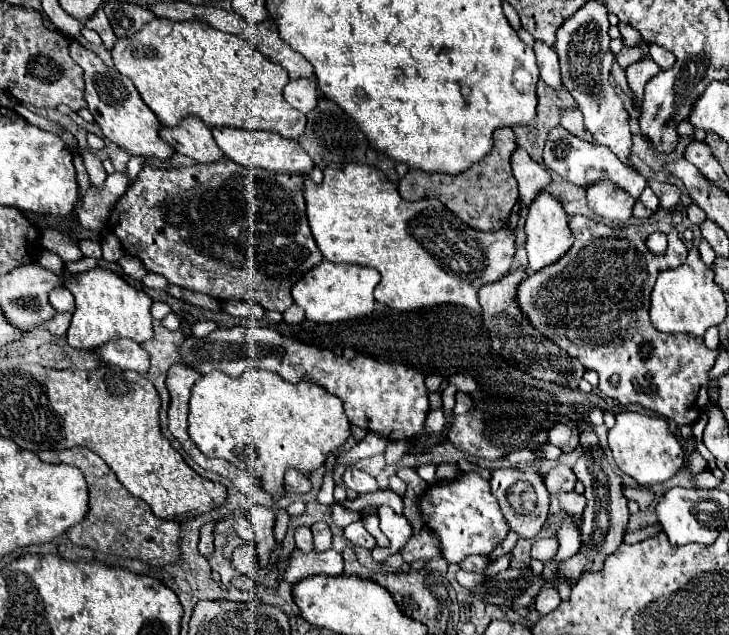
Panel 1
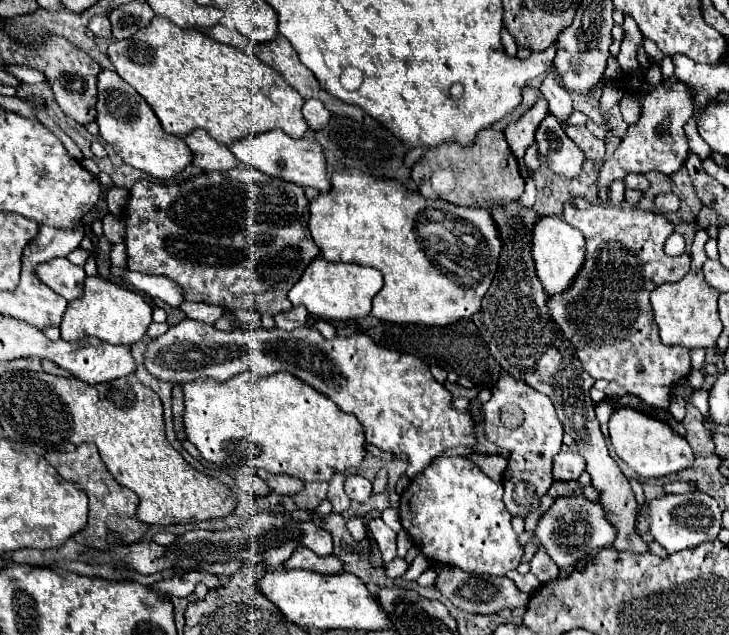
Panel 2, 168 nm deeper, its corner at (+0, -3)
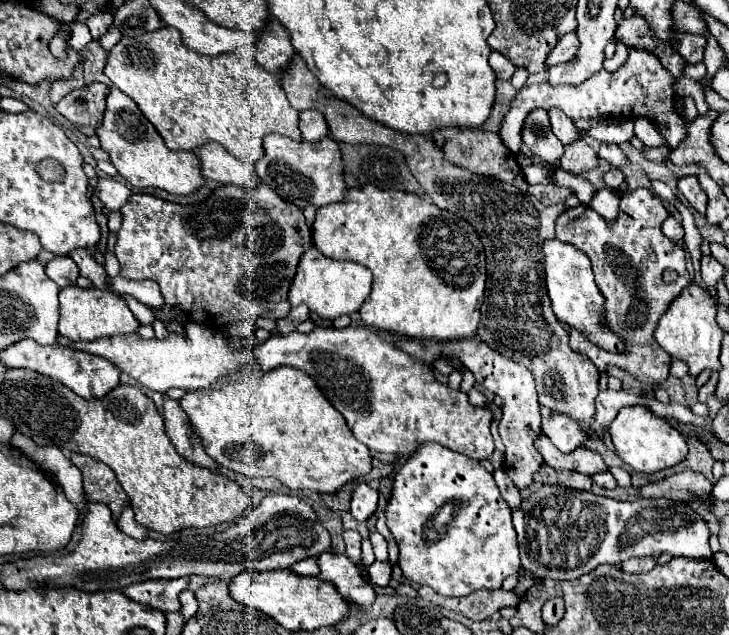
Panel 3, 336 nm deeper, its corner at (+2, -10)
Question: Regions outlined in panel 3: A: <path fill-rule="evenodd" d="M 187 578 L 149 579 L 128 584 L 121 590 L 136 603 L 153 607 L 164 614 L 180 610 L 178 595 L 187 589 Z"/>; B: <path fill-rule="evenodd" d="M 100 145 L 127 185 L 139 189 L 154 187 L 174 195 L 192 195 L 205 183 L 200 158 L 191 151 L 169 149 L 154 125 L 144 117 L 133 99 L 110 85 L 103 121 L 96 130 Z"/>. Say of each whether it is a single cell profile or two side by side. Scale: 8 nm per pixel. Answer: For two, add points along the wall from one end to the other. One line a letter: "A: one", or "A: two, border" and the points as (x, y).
A: one
B: one

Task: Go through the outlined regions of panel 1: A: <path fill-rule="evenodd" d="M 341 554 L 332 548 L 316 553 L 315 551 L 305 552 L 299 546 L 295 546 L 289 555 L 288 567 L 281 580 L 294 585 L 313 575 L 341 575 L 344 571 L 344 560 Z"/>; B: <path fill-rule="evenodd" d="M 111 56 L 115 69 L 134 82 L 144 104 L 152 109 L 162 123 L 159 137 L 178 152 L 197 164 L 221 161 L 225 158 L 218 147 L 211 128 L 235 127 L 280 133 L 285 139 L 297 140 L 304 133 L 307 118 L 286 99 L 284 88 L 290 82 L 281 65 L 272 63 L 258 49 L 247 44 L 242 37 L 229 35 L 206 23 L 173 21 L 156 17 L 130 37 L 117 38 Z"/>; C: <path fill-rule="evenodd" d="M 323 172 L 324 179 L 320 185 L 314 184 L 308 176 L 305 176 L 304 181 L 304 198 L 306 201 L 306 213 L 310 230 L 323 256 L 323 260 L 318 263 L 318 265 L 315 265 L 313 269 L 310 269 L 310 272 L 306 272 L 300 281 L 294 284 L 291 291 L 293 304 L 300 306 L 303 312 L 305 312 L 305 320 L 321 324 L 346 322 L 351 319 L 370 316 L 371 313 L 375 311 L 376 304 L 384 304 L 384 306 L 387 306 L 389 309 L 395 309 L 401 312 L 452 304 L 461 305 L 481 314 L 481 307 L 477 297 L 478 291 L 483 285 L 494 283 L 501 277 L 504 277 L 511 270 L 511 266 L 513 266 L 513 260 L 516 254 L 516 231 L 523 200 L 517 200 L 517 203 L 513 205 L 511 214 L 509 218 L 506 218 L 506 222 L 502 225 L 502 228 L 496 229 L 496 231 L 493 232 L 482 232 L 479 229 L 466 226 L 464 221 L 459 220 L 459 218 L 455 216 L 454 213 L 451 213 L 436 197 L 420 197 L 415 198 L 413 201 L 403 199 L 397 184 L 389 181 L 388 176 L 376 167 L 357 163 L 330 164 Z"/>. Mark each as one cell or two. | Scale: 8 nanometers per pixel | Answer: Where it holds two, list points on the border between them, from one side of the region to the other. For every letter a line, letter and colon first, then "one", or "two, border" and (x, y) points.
A: one
B: two, border (163, 126), (175, 126), (186, 116), (194, 114), (207, 126), (211, 127)
C: two, border (323, 259), (375, 268), (380, 276), (372, 293), (376, 303)

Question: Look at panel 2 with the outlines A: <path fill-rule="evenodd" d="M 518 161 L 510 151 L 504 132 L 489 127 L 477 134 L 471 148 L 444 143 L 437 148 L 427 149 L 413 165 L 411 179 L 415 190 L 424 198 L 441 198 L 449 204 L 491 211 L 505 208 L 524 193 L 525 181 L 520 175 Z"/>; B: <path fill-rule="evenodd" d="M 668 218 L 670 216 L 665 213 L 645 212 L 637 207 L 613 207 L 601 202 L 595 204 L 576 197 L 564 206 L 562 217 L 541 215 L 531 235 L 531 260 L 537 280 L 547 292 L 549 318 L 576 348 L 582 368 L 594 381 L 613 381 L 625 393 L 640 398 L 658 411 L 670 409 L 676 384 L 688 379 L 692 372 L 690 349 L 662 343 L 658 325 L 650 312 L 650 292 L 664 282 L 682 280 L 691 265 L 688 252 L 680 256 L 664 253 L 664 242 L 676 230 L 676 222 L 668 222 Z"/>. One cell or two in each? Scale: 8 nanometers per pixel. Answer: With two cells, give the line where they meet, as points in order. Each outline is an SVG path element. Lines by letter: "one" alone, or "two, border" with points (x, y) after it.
A: one
B: two, border (561, 217), (583, 236), (584, 256), (570, 283), (561, 291), (547, 295)

